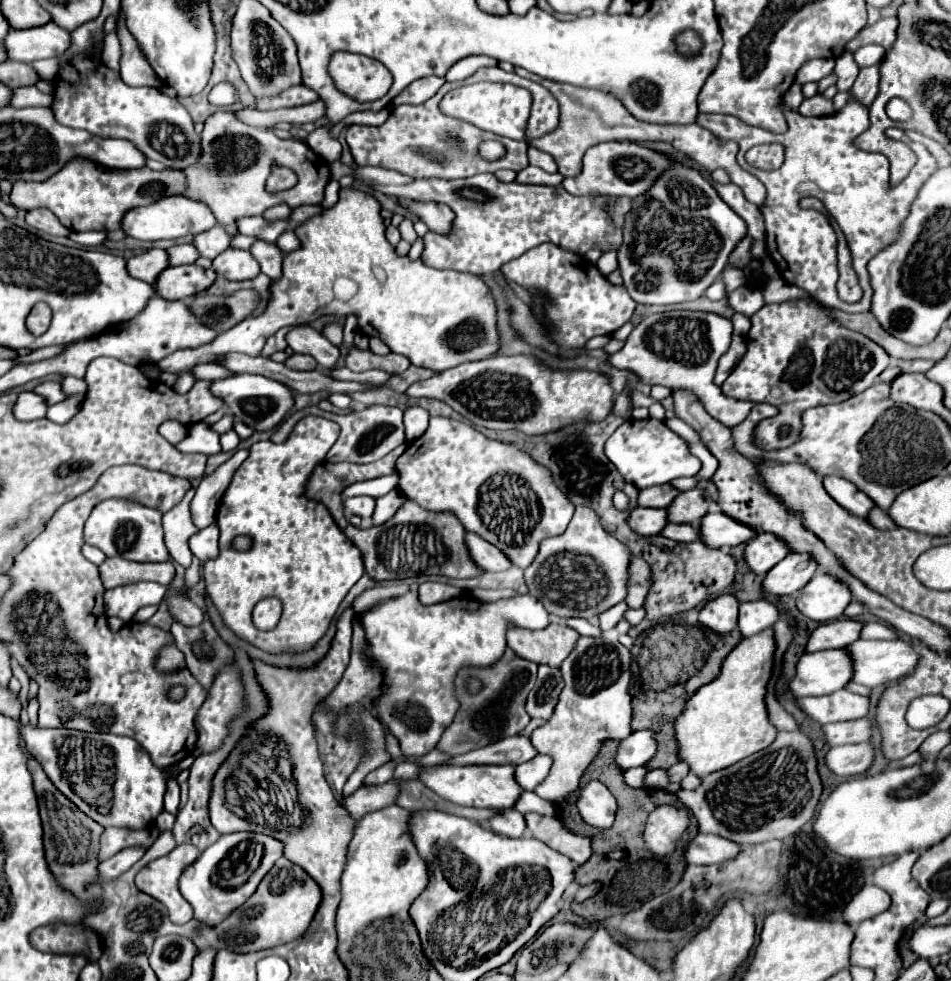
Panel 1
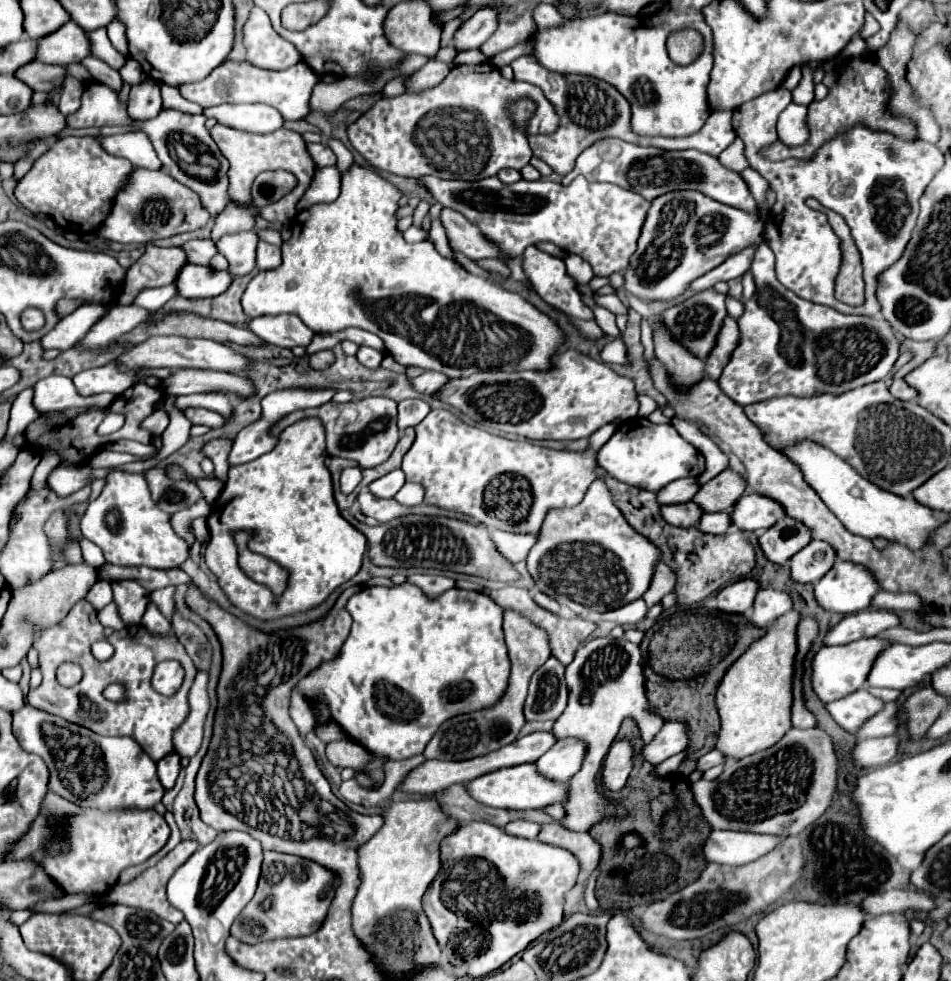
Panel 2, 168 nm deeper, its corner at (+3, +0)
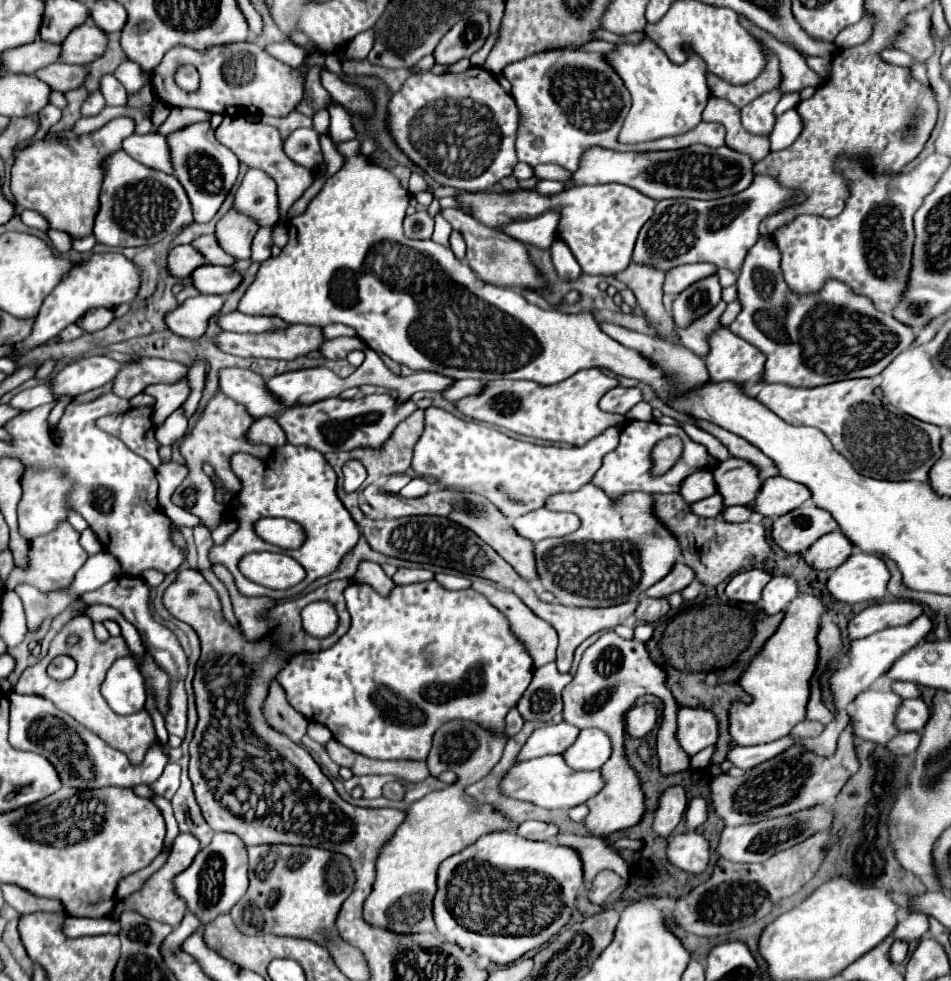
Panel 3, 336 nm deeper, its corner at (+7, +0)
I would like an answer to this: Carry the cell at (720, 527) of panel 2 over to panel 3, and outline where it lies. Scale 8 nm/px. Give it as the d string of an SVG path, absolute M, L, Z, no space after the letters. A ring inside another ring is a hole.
M736 505L736 507L726 507L726 509L720 513L720 517L722 517L724 521L730 521L730 523L748 521L750 515L752 515L752 509L750 509L750 507L740 507L740 505Z

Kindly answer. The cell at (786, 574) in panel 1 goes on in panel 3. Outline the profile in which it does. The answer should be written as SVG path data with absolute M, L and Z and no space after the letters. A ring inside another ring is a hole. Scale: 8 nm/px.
M832 531L830 535L822 535L804 553L804 561L816 571L830 571L842 565L850 553L852 553L852 543L840 531Z

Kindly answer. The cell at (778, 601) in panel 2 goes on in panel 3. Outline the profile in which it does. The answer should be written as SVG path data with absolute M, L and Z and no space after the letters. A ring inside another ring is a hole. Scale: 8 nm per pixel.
M772 577L770 583L762 591L762 599L758 607L766 615L776 615L784 611L796 595L798 591L796 591L796 583L792 577Z

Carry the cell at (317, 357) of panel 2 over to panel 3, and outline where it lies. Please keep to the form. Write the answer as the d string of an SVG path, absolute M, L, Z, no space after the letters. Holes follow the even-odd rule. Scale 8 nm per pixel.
M338 337L338 339L330 339L324 341L324 345L320 345L320 353L324 359L344 359L350 351L354 349L364 349L364 341L358 337Z

